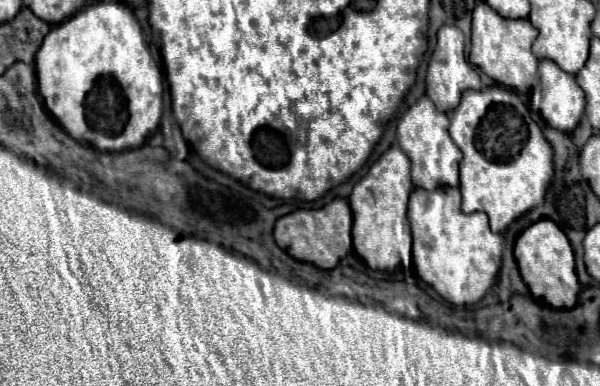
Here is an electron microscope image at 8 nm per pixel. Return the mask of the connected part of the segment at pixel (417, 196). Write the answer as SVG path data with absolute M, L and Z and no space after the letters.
M443 186L428 192L414 188L408 202L412 228L412 260L418 276L450 304L476 304L492 286L500 271L502 236L492 234L484 212L464 214L459 187Z

